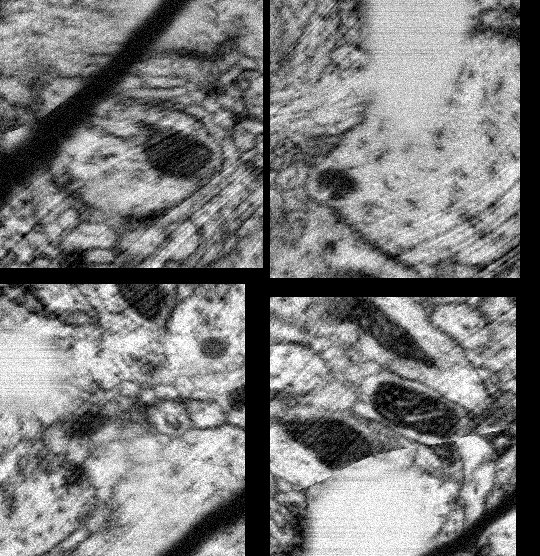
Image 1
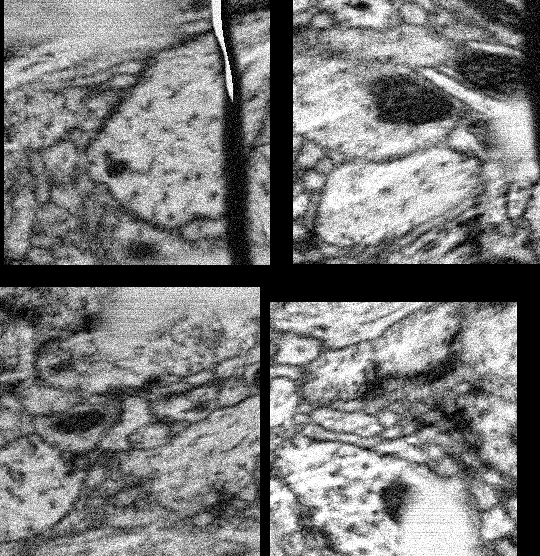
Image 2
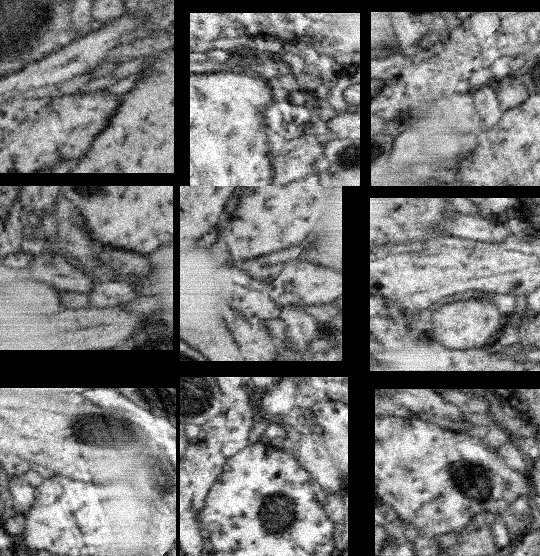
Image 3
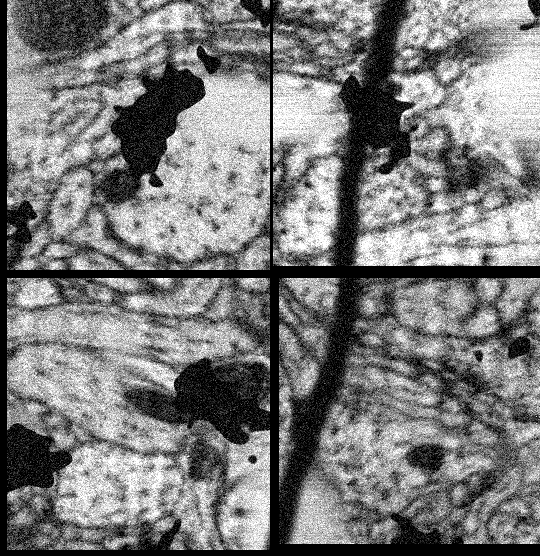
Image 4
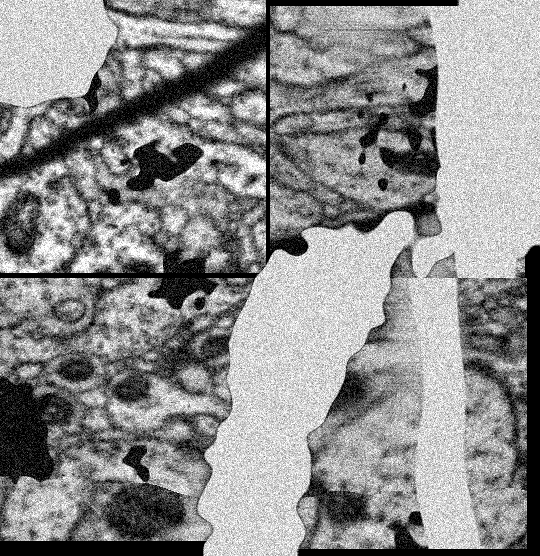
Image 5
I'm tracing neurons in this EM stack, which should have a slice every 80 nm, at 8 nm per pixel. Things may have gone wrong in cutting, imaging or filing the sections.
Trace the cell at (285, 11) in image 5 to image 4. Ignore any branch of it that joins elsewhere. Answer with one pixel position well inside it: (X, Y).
(74, 197)

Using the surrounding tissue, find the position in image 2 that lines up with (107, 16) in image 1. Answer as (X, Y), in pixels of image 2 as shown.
(92, 548)

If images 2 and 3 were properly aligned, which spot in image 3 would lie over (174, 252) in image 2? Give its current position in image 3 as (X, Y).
(154, 263)

